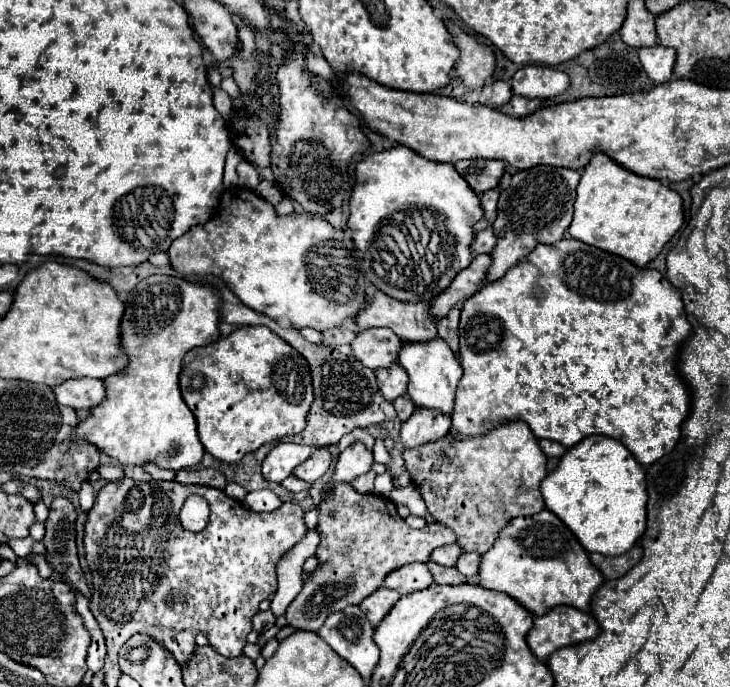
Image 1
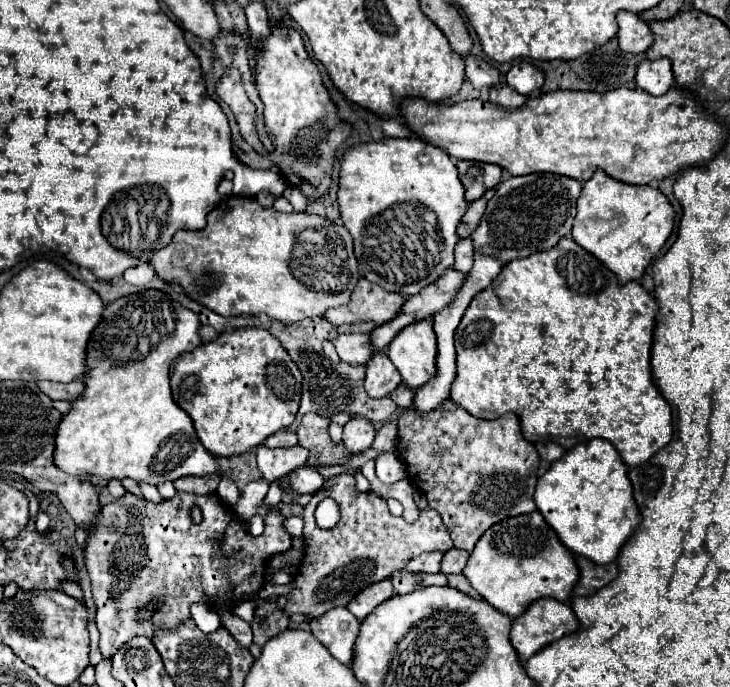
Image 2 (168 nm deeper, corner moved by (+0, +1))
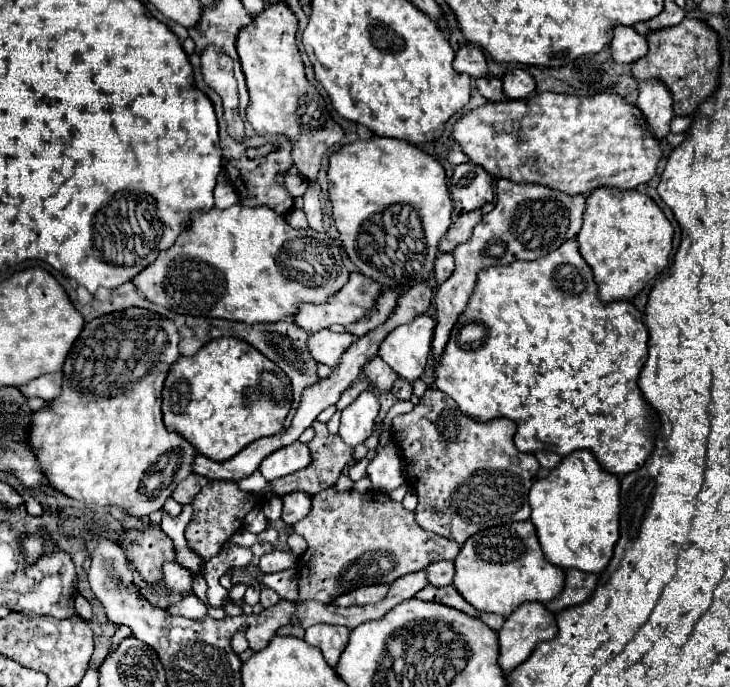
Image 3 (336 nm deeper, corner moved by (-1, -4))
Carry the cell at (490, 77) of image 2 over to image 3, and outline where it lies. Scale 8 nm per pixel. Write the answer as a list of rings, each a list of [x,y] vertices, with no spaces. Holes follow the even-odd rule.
[[[462,47],[462,49],[456,53],[454,69],[456,69],[458,73],[470,75],[474,81],[488,75],[486,57],[482,55],[482,51],[480,51],[478,47]]]

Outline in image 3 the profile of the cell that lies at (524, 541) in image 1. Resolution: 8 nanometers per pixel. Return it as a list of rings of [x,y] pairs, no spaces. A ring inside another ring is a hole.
[[[530,521],[508,523],[476,533],[462,545],[454,565],[456,575],[452,585],[458,587],[460,595],[478,611],[498,613],[504,617],[526,601],[552,601],[562,593],[566,577],[562,567],[546,561],[538,543],[536,527]]]

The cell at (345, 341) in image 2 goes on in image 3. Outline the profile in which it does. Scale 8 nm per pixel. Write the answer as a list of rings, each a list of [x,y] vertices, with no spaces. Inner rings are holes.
[[[318,331],[310,335],[310,353],[316,357],[318,363],[336,367],[342,353],[352,345],[354,337],[350,333],[332,333],[332,331]]]

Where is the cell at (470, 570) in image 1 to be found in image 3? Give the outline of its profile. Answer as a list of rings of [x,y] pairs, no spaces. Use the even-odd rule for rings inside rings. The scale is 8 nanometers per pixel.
[[[436,561],[428,567],[428,583],[436,587],[450,585],[454,579],[454,563],[452,561]]]

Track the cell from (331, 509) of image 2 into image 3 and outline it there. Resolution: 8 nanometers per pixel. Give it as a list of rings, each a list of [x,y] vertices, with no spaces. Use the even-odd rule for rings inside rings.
[[[292,491],[282,497],[284,501],[284,511],[282,511],[282,521],[286,525],[294,525],[300,519],[304,519],[310,509],[312,509],[312,497],[304,491]]]

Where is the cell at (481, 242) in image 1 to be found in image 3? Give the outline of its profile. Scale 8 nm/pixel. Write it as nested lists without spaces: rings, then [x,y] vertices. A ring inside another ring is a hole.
[[[452,253],[438,255],[438,259],[434,263],[434,273],[436,273],[436,283],[438,285],[442,285],[446,281],[446,277],[450,277],[454,273],[454,257],[452,257]]]

